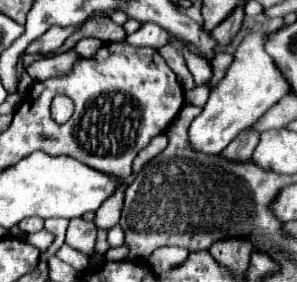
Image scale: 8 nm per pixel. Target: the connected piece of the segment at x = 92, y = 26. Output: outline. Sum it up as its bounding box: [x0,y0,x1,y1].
[60,17,126,51]

